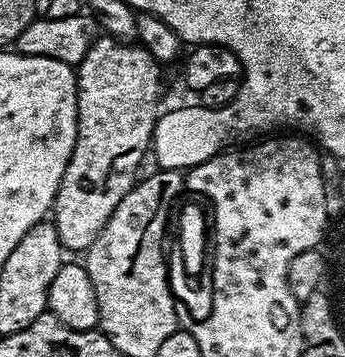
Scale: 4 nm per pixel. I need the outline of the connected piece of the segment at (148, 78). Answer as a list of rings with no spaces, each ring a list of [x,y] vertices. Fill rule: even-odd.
[[[100,37],[84,53],[84,61],[76,68],[78,77],[78,136],[72,149],[70,163],[64,169],[64,177],[58,186],[52,208],[52,222],[63,248],[67,252],[85,253],[100,237],[100,229],[112,217],[116,205],[124,201],[127,193],[133,189],[139,178],[138,166],[142,158],[147,158],[154,138],[154,123],[158,120],[158,101],[162,87],[163,68],[134,41],[119,41],[109,37]]]

